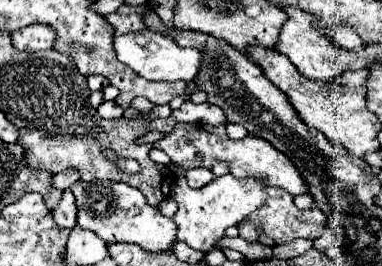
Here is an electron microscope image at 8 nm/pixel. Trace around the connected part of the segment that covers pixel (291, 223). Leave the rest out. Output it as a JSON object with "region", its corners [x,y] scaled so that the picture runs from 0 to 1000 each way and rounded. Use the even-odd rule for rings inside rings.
{"region":[[[696,703],[696,756],[691,771],[660,801],[654,816],[644,816],[644,831],[665,831],[670,846],[670,868],[675,868],[675,914],[686,921],[702,921],[702,929],[717,929],[717,921],[733,921],[733,914],[754,914],[775,891],[796,891],[796,898],[832,898],[848,883],[848,801],[822,778],[812,793],[785,793],[764,741],[754,726],[743,726],[738,711],[723,711],[723,703]]]}

